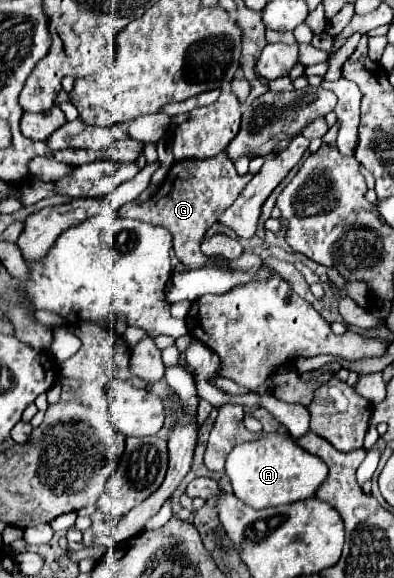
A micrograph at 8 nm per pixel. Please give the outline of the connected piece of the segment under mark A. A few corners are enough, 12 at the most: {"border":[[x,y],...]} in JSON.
{"border":[[290,436],[238,444],[236,498],[268,508],[314,496],[326,464]]}

